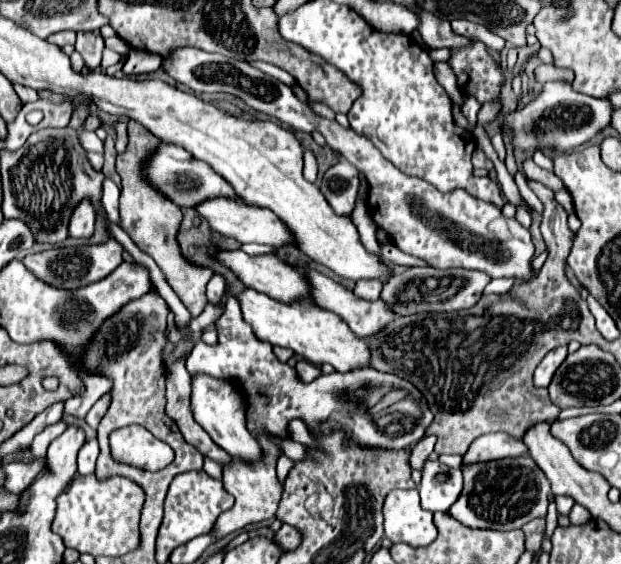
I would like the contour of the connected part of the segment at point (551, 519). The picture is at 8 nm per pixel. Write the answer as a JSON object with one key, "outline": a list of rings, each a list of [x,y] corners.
{"outline":[[[551,502],[548,506],[547,515],[546,515],[546,529],[545,536],[551,538],[554,529],[558,525],[558,513],[556,513],[556,504]]]}

